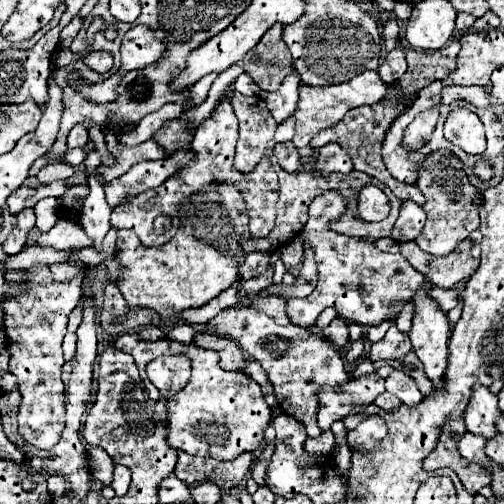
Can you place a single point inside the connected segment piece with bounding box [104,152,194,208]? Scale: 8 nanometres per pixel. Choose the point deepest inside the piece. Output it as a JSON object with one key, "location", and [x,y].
{"location":[145,175]}

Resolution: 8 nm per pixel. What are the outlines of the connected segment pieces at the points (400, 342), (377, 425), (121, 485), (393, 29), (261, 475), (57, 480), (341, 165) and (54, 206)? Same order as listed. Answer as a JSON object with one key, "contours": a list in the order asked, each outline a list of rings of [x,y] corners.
{"contours":[[[[392,324],[386,332],[386,336],[370,346],[370,352],[366,356],[366,360],[376,362],[376,360],[398,360],[402,356],[406,356],[412,350],[410,342],[408,342],[408,334],[402,334],[396,324]]],[[[368,416],[354,432],[348,432],[348,446],[351,450],[358,450],[362,453],[372,450],[380,438],[386,434],[386,424],[382,416]]],[[[116,466],[114,470],[114,480],[110,484],[116,492],[116,496],[124,496],[128,492],[128,486],[130,486],[130,470],[124,468],[124,466]]],[[[390,20],[384,26],[384,46],[386,46],[386,52],[394,50],[394,46],[398,44],[398,34],[400,34],[400,28],[398,28],[396,20]]],[[[258,458],[256,466],[254,466],[252,474],[250,474],[258,486],[262,486],[262,484],[264,484],[264,478],[266,478],[266,466],[268,466],[268,462],[266,462],[264,458]]],[[[50,476],[48,478],[48,490],[50,490],[50,494],[54,498],[62,496],[66,492],[66,488],[68,488],[68,484],[66,484],[66,480],[62,476]]],[[[326,144],[318,150],[314,170],[328,174],[328,172],[342,172],[348,174],[352,170],[352,160],[338,144]]],[[[44,198],[34,206],[36,212],[36,228],[40,232],[48,232],[56,220],[58,220],[58,200],[56,198]]]]}

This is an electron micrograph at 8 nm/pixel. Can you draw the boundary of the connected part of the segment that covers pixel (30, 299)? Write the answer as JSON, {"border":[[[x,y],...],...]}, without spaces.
{"border":[[[110,230],[102,240],[100,250],[88,248],[88,250],[80,250],[78,254],[76,252],[72,254],[68,262],[81,263],[85,270],[76,274],[70,282],[54,282],[50,268],[46,264],[32,266],[26,272],[8,270],[4,274],[6,282],[28,286],[26,292],[6,298],[2,302],[2,310],[4,310],[4,332],[8,338],[8,352],[10,352],[8,370],[18,378],[18,390],[22,394],[22,404],[18,412],[20,434],[28,444],[36,448],[48,450],[56,446],[66,424],[64,384],[60,380],[62,366],[64,366],[62,338],[66,334],[70,312],[82,300],[82,294],[84,294],[82,280],[87,270],[100,266],[106,258],[112,258],[114,254],[116,254],[116,230]]]}

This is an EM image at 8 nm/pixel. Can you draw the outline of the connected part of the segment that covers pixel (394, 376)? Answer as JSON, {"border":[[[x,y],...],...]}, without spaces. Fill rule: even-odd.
{"border":[[[392,370],[386,378],[386,390],[394,396],[398,396],[402,400],[402,404],[406,406],[416,406],[420,400],[422,400],[422,394],[416,386],[416,382],[406,376],[404,372],[400,370]]]}

